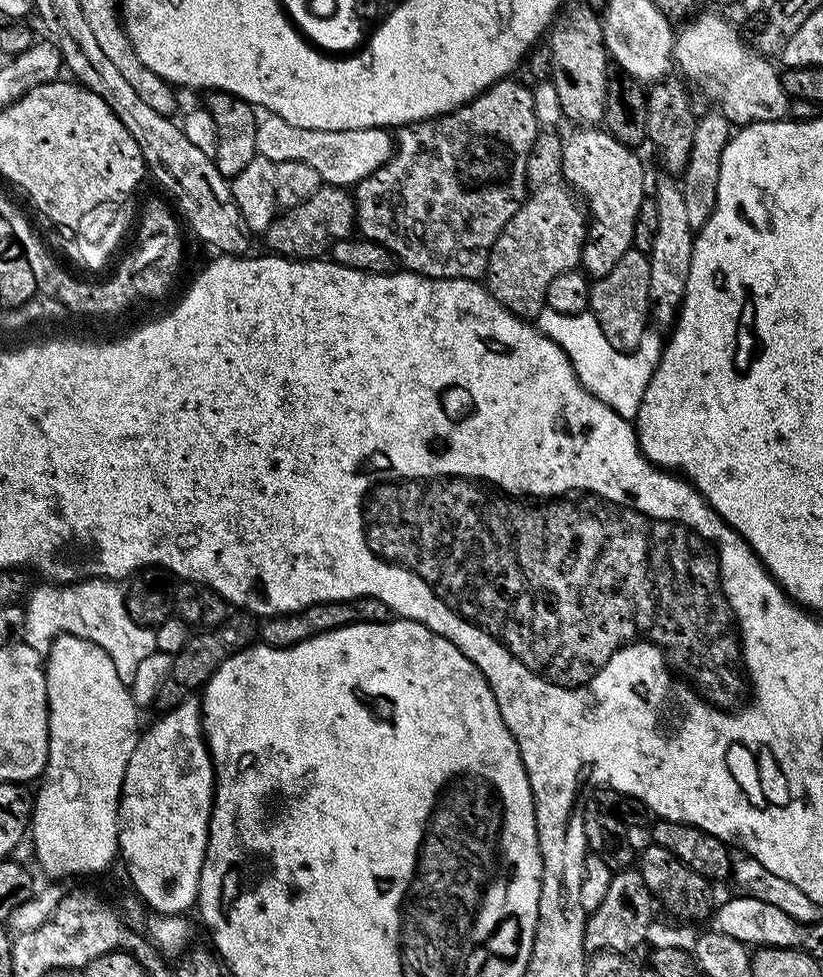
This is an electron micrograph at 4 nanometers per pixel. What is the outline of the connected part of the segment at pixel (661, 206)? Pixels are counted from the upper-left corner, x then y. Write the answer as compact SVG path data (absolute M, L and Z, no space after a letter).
M660 174L656 180L654 199L658 206L658 234L654 234L654 246L646 254L650 262L650 320L660 330L671 329L680 314L686 294L686 278L690 278L694 239L690 210L686 210L683 187L679 183L672 184L672 180L673 177L668 174Z

